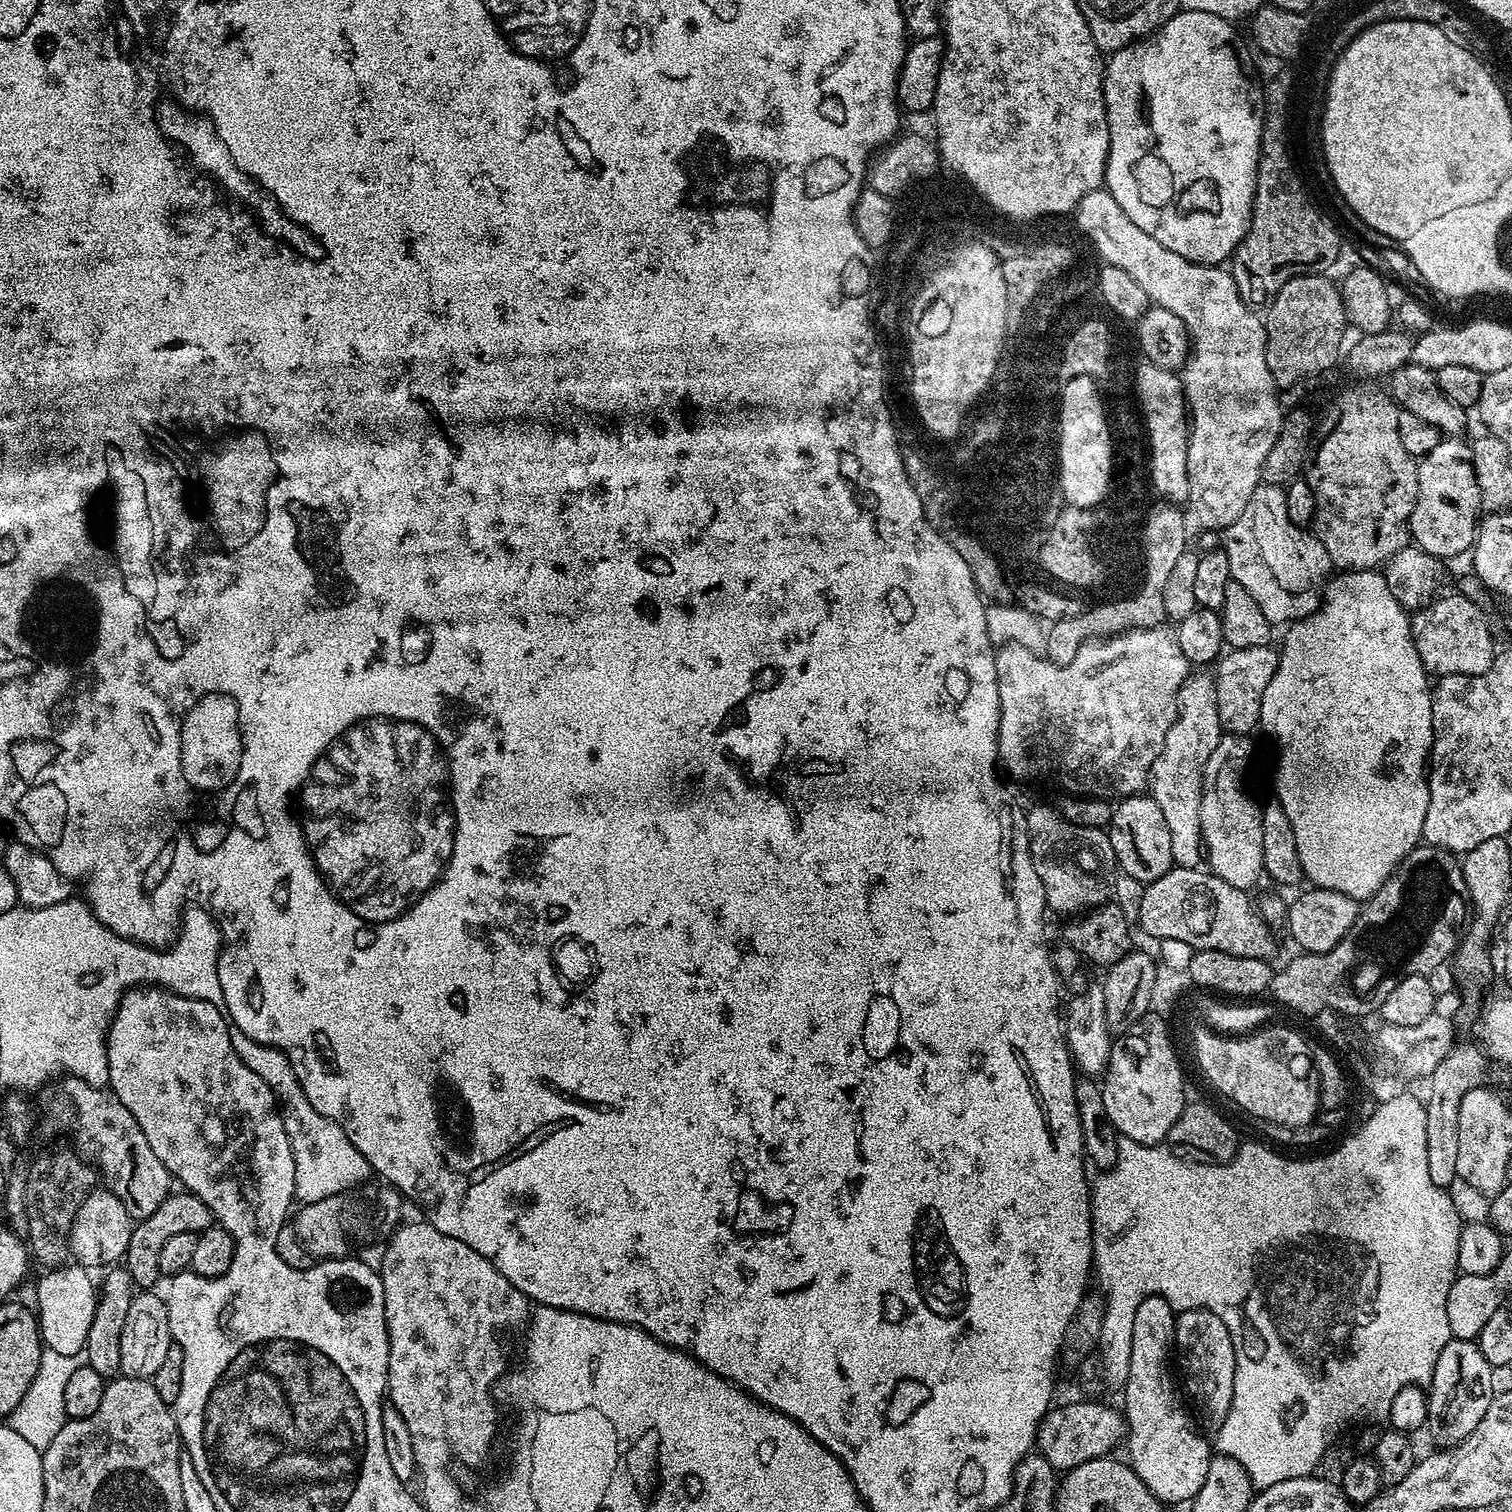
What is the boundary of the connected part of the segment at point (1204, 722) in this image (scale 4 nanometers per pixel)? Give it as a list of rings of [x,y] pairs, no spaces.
[[[1208,670],[1193,671],[1180,688],[1177,707],[1176,721],[1170,726],[1166,742],[1152,763],[1147,791],[1154,802],[1158,802],[1166,818],[1166,826],[1170,826],[1173,865],[1195,868],[1202,860],[1201,812],[1206,801],[1208,759],[1212,757],[1214,746],[1218,746],[1222,735],[1215,675]]]

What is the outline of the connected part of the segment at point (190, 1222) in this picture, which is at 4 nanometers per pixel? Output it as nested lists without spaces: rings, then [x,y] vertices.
[[[173,1191],[168,1195],[162,1202],[162,1206],[158,1206],[158,1210],[154,1210],[154,1214],[150,1214],[150,1218],[139,1221],[132,1229],[130,1242],[126,1246],[122,1264],[123,1267],[127,1268],[133,1285],[137,1289],[152,1290],[157,1287],[156,1283],[161,1283],[162,1277],[158,1266],[158,1258],[162,1255],[163,1244],[173,1234],[186,1234],[187,1232],[199,1234],[207,1228],[213,1227],[214,1217],[212,1211],[206,1206],[206,1202],[202,1202],[202,1198],[198,1198],[192,1192],[179,1191]]]

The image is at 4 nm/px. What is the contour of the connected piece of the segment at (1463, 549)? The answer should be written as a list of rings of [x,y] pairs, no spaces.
[[[1442,438],[1430,454],[1418,460],[1418,498],[1408,519],[1408,530],[1415,547],[1437,558],[1465,555],[1476,542],[1478,521],[1482,516],[1472,450],[1462,441]]]

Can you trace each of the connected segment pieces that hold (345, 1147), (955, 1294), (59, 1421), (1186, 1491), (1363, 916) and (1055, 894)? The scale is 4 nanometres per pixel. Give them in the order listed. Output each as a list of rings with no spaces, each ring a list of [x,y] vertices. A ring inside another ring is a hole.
[[[232,1028],[234,1050],[238,1050],[238,1058],[266,1082],[276,1093],[276,1099],[282,1105],[284,1129],[290,1138],[290,1150],[294,1154],[294,1182],[296,1183],[297,1201],[305,1204],[318,1202],[319,1199],[330,1198],[347,1193],[347,1188],[363,1182],[370,1176],[366,1158],[346,1138],[344,1128],[334,1122],[325,1120],[310,1106],[306,1094],[300,1088],[298,1078],[294,1074],[294,1066],[288,1061],[288,1056],[282,1050],[271,1048],[265,1044],[254,1042],[254,1038],[246,1038],[242,1030]]]
[[[929,1206],[916,1215],[910,1231],[910,1247],[914,1262],[914,1284],[918,1284],[921,1304],[935,1319],[960,1320],[971,1301],[969,1269],[956,1244],[945,1228],[939,1209]]]
[[[45,1347],[40,1354],[38,1362],[38,1372],[34,1374],[34,1382],[30,1382],[30,1390],[22,1394],[22,1402],[12,1411],[10,1417],[10,1427],[30,1446],[38,1449],[44,1449],[54,1442],[54,1434],[62,1430],[62,1426],[68,1420],[66,1414],[66,1382],[70,1379],[70,1374],[74,1370],[85,1367],[88,1362],[88,1355],[84,1352],[75,1352],[75,1354],[58,1354],[58,1350],[50,1350]]]
[[[1145,1296],[1138,1310],[1134,1310],[1134,1326],[1130,1338],[1130,1370],[1122,1389],[1122,1412],[1126,1417],[1127,1463],[1132,1465],[1138,1478],[1142,1478],[1150,1494],[1154,1494],[1168,1506],[1184,1506],[1195,1498],[1198,1490],[1202,1490],[1202,1482],[1206,1482],[1206,1474],[1210,1470],[1214,1455],[1209,1441],[1207,1444],[1196,1433],[1197,1425],[1189,1409],[1180,1405],[1181,1393],[1174,1375],[1177,1315],[1176,1309],[1161,1296]]]
[[[1417,846],[1404,861],[1396,868],[1390,879],[1359,909],[1356,917],[1359,947],[1369,952],[1376,960],[1388,964],[1393,977],[1399,978],[1419,970],[1430,974],[1435,968],[1443,968],[1455,957],[1460,947],[1464,920],[1468,915],[1468,902],[1464,886],[1464,870],[1461,861],[1445,848]],[[1407,940],[1420,940],[1420,945],[1405,958],[1400,951]]]
[[[1036,804],[1026,812],[1030,829],[1028,849],[1034,862],[1034,874],[1044,887],[1044,903],[1049,909],[1072,918],[1109,903],[1114,892],[1114,877],[1118,872],[1116,855],[1104,828],[1073,824],[1048,804]]]

